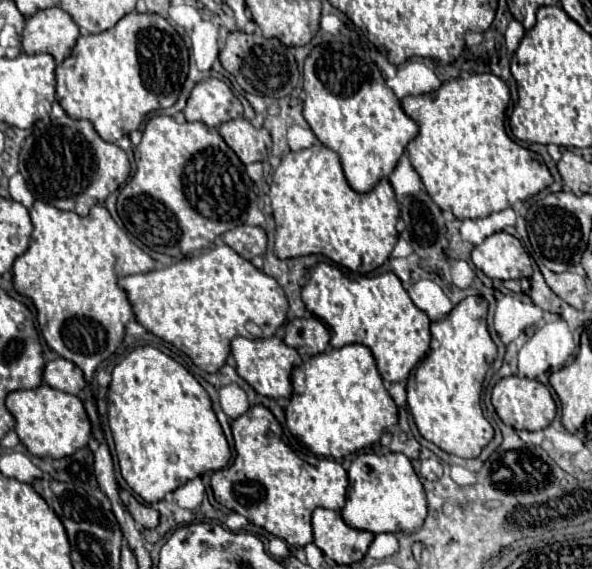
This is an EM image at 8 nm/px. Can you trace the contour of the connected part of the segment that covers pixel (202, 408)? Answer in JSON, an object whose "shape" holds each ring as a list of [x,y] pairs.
{"shape":[[[153,346],[135,348],[121,364],[113,368],[109,384],[109,428],[113,432],[121,474],[129,488],[145,502],[159,502],[165,494],[209,470],[221,470],[229,464],[231,450],[221,424],[213,412],[211,398],[205,388],[173,358]]]}

